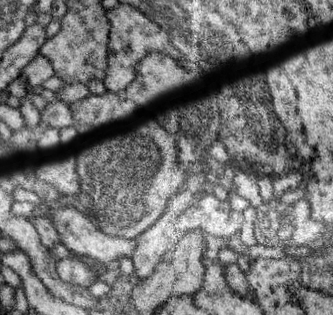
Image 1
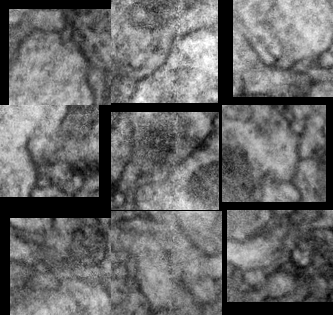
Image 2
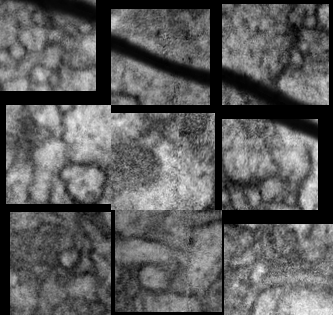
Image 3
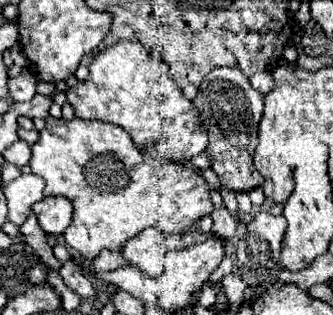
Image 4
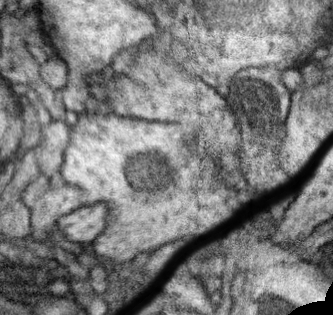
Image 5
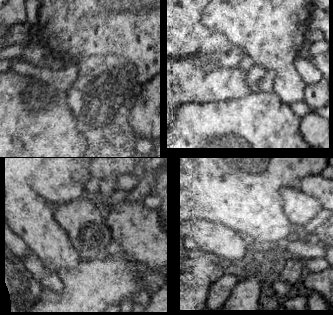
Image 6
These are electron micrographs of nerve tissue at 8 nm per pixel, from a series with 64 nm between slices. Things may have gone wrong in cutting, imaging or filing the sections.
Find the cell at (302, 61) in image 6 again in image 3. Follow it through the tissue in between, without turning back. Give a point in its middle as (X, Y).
(34, 40)

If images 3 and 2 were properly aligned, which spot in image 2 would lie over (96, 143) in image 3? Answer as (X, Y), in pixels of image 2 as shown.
(264, 160)

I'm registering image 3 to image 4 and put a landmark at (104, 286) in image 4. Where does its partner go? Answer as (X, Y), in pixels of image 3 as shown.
(129, 261)

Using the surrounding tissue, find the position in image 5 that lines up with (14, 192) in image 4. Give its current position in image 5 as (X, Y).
(38, 204)

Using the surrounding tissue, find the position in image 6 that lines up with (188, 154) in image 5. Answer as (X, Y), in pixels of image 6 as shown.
(183, 134)

